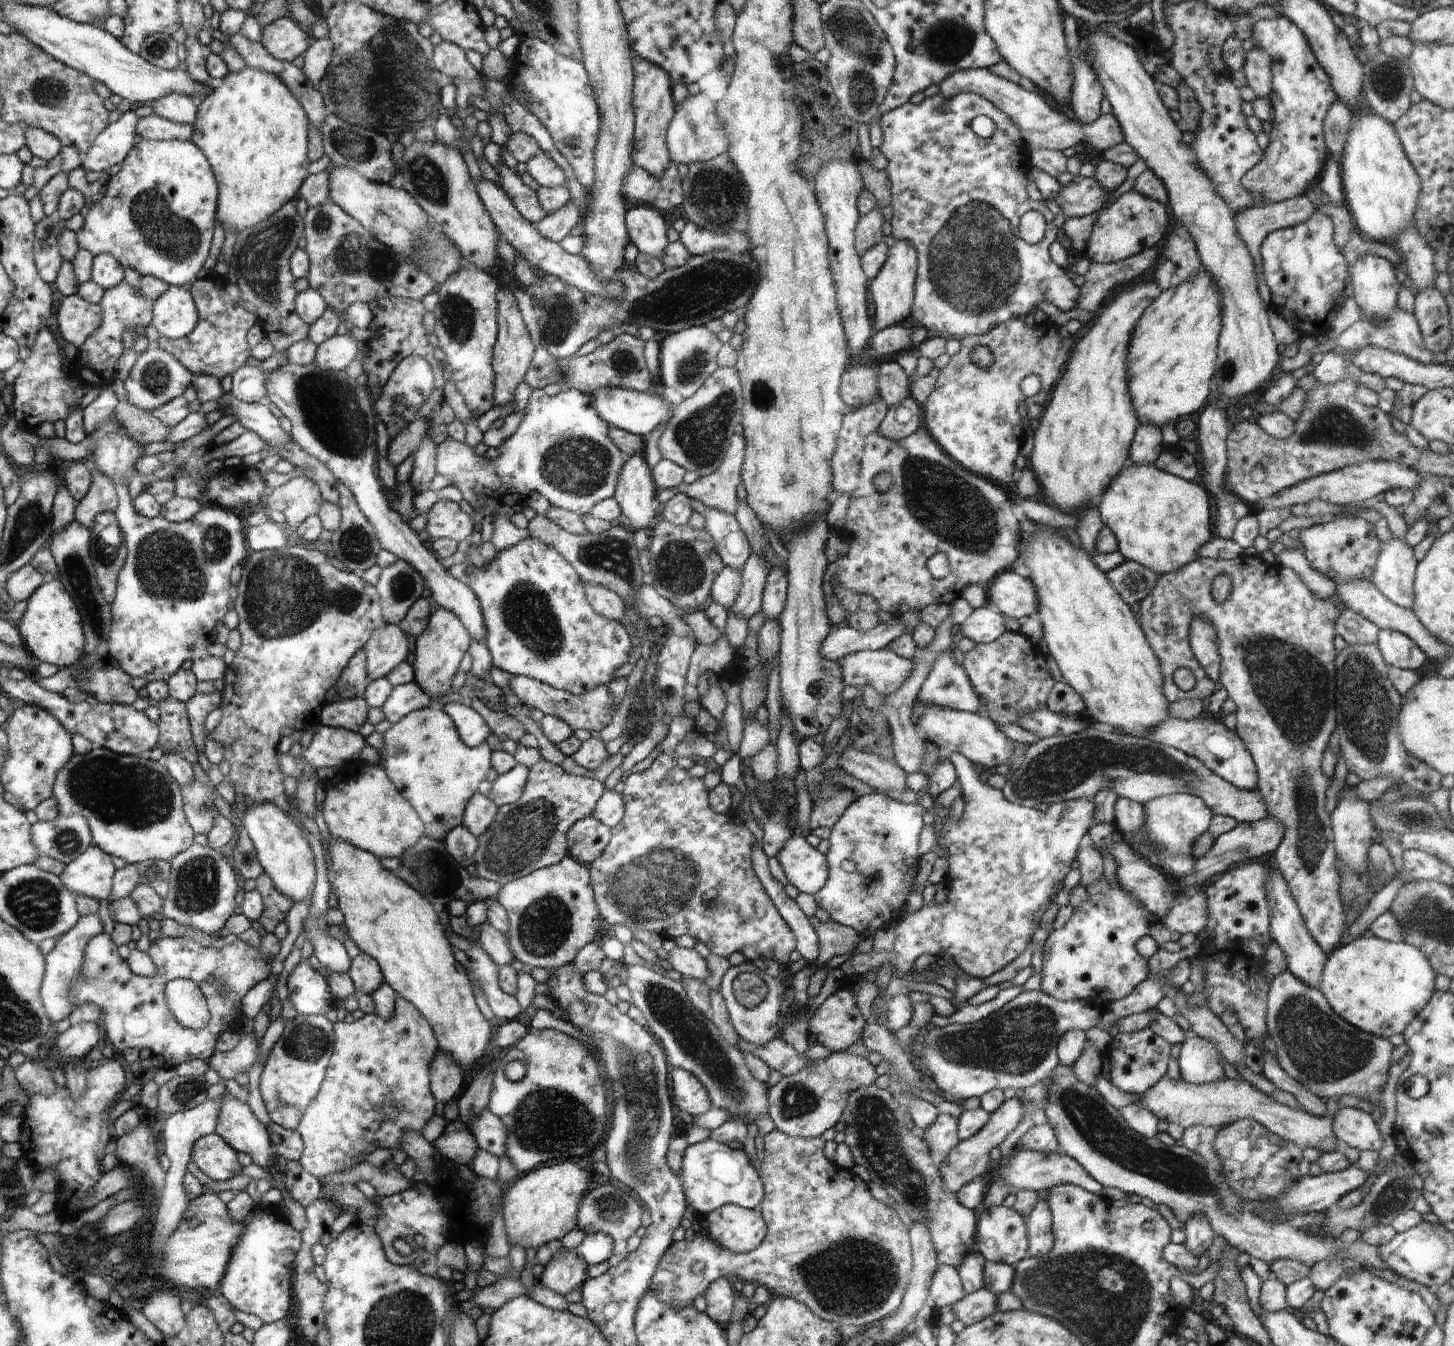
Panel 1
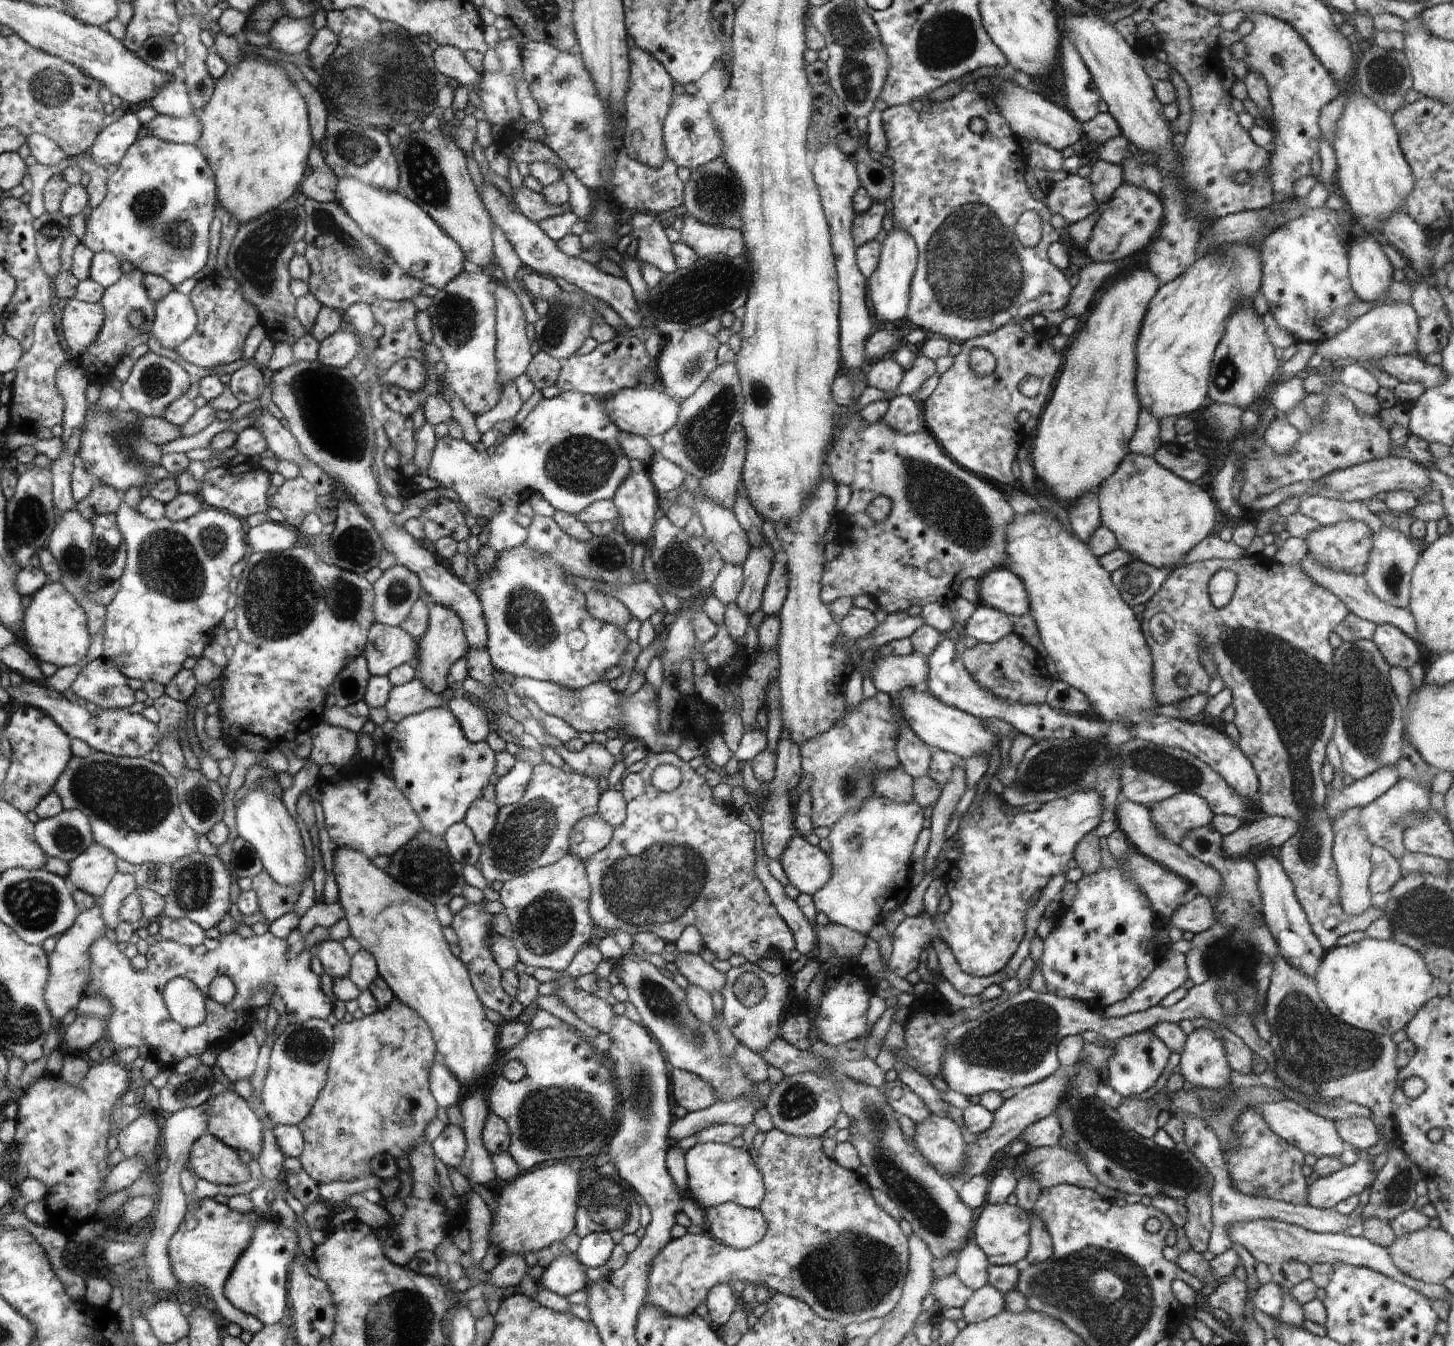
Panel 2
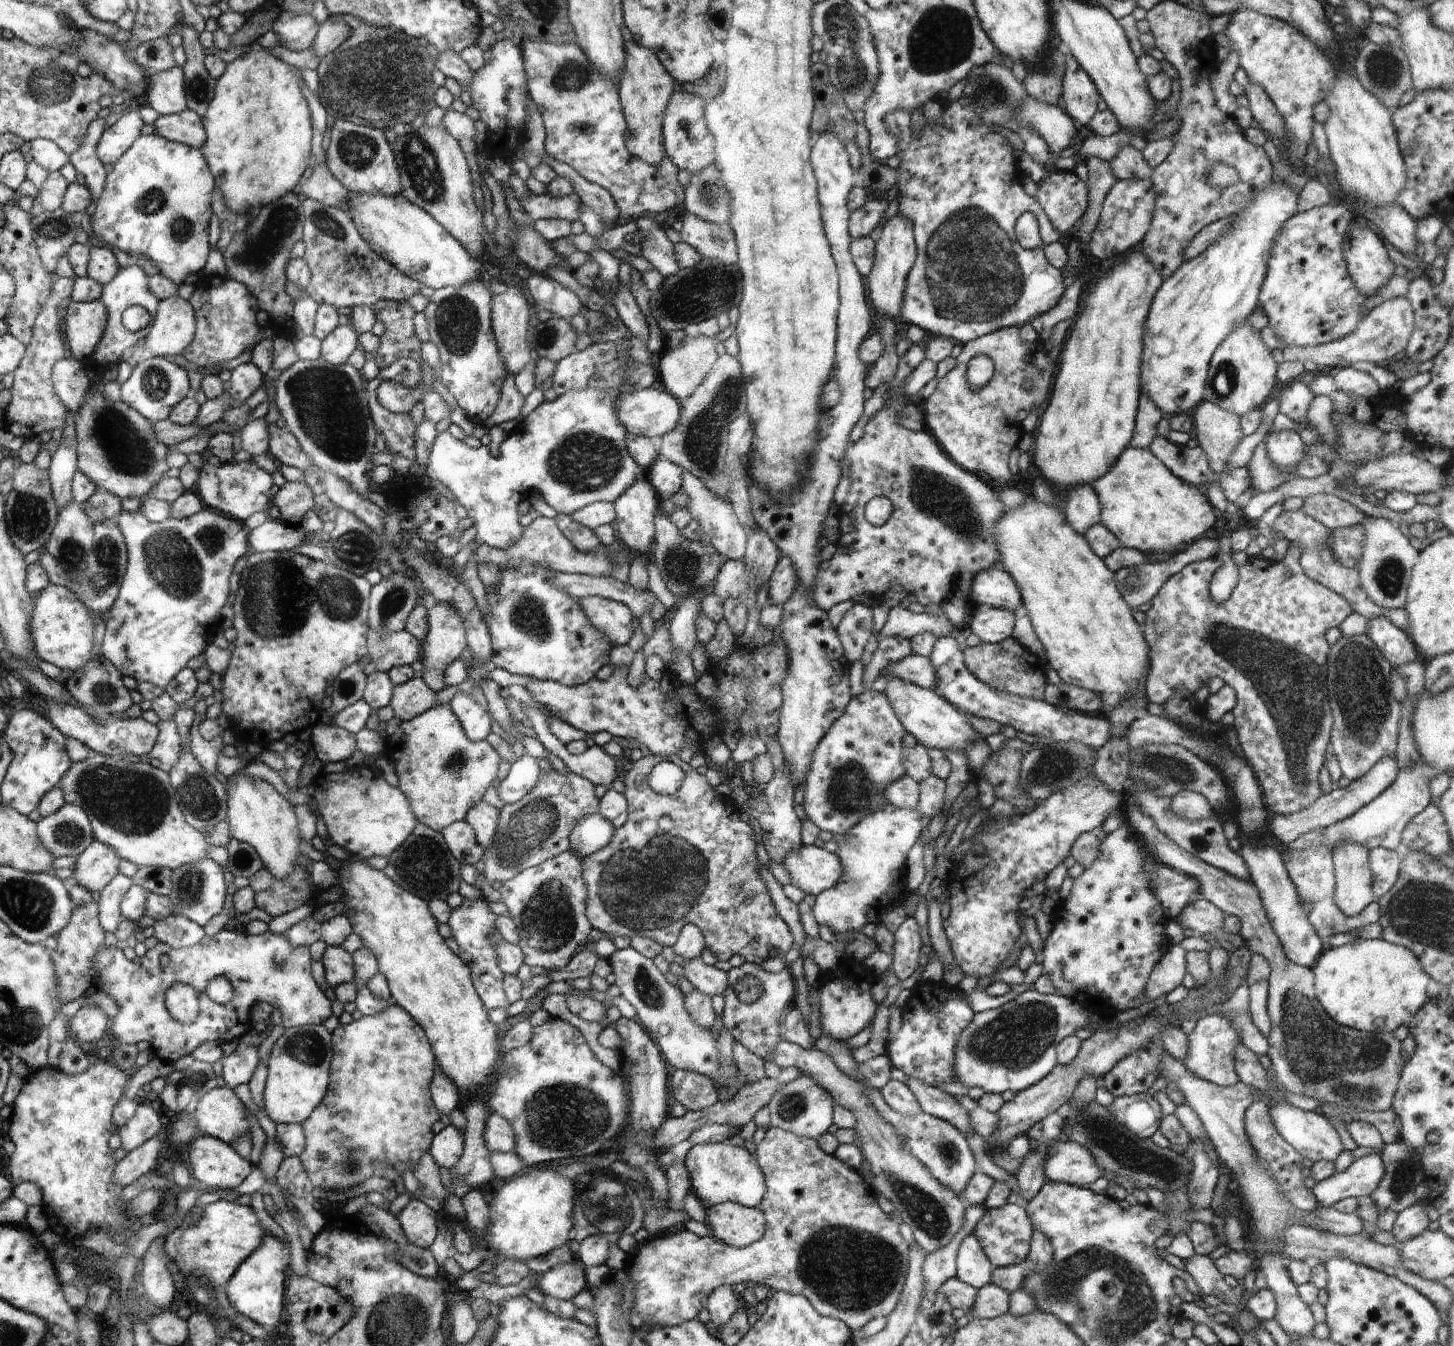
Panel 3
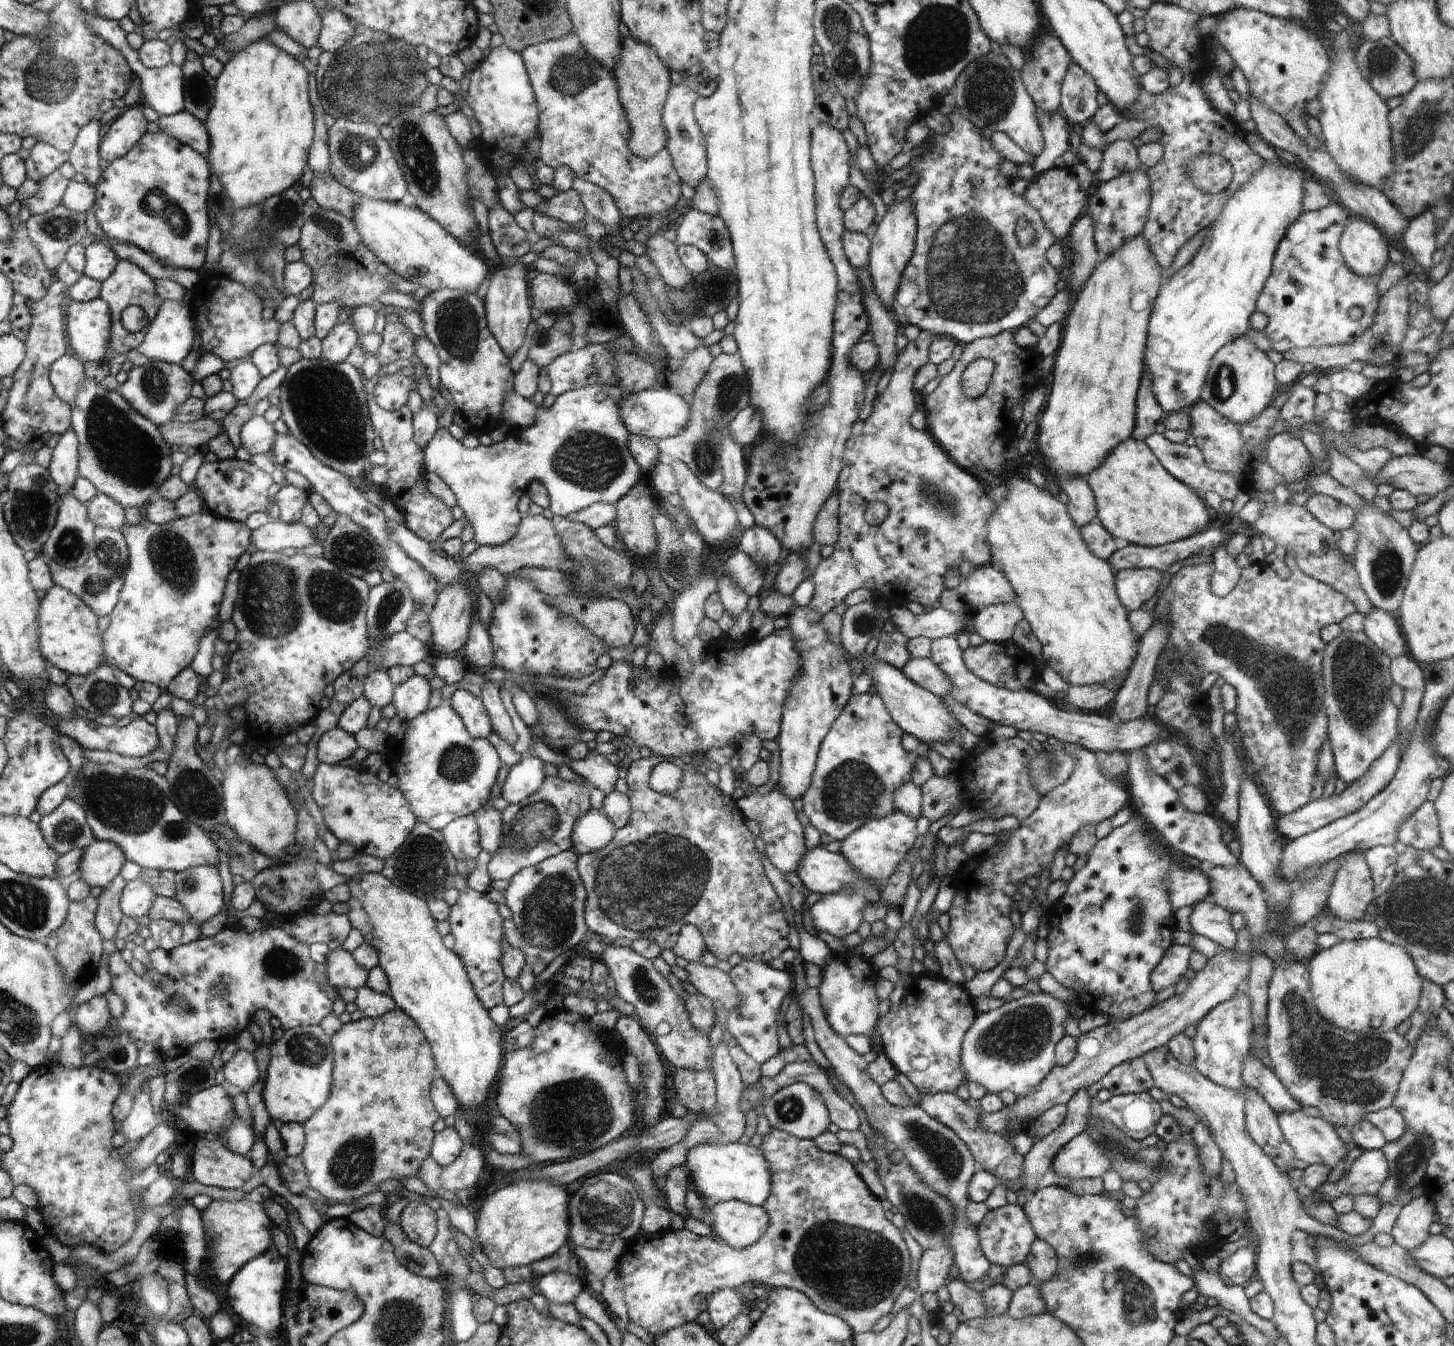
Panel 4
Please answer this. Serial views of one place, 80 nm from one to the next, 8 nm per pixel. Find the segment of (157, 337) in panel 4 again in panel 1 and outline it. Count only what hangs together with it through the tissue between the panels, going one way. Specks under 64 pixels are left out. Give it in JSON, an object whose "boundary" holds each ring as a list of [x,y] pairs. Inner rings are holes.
{"boundary":[[[169,285],[168,290],[153,303],[155,326],[160,337],[176,340],[190,335],[199,322],[198,306],[194,306],[191,291]]]}

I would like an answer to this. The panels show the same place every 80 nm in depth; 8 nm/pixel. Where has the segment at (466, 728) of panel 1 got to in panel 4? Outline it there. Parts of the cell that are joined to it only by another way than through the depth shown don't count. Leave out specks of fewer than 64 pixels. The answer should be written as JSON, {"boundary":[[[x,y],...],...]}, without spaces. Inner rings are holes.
{"boundary":[[[457,689],[448,703],[459,713],[467,731],[476,739],[486,739],[494,731],[490,714],[480,697],[475,697],[465,689]]]}

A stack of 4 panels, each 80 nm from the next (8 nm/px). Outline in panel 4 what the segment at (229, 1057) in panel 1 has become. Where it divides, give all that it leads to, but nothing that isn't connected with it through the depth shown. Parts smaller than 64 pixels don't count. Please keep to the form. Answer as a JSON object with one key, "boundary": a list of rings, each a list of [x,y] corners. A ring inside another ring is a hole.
{"boundary":[[[238,1049],[234,1057],[223,1066],[225,1080],[246,1092],[256,1077],[260,1076],[255,1053],[247,1049]]]}

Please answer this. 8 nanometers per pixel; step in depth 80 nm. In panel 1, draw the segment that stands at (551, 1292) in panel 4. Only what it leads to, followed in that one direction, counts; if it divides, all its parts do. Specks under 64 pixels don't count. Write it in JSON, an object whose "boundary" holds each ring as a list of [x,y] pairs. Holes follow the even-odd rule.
{"boundary":[[[562,1247],[546,1264],[539,1283],[563,1297],[586,1282],[586,1261],[575,1249]]]}

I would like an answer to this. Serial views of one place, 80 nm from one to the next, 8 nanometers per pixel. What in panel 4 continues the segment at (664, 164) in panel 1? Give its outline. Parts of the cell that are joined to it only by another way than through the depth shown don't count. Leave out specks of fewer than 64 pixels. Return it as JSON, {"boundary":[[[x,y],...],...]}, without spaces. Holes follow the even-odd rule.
{"boundary":[[[632,36],[625,38],[623,55],[612,70],[619,81],[620,100],[627,111],[628,120],[632,128],[630,147],[639,157],[651,159],[660,150],[665,150],[667,133],[663,127],[662,114],[670,95],[670,72],[661,60],[654,46],[647,42],[637,41]]]}

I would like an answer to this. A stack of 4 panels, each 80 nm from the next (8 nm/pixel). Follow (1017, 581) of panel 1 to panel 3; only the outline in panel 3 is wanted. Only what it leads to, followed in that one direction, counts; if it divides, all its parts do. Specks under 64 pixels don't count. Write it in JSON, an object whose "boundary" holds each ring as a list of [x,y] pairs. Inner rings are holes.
{"boundary":[[[999,565],[974,576],[969,600],[978,607],[1000,607],[1023,613],[1023,600],[1015,580]]]}

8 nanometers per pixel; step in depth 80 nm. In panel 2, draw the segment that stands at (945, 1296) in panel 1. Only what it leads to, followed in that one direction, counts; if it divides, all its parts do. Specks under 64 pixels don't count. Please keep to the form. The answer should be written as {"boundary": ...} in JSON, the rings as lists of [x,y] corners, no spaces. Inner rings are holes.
{"boundary":[[[955,1272],[942,1275],[940,1278],[936,1277],[931,1288],[930,1293],[932,1293],[935,1300],[938,1300],[941,1306],[948,1306],[948,1308],[962,1308],[962,1305],[974,1292],[957,1277]]]}

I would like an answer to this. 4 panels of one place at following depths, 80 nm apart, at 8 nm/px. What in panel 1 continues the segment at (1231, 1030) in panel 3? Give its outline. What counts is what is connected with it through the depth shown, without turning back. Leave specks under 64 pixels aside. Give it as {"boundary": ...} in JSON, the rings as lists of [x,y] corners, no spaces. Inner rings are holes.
{"boundary":[[[1196,1034],[1187,1037],[1177,1058],[1181,1078],[1197,1085],[1221,1079],[1224,1073],[1219,1064],[1218,1054],[1219,1050],[1213,1042]]]}

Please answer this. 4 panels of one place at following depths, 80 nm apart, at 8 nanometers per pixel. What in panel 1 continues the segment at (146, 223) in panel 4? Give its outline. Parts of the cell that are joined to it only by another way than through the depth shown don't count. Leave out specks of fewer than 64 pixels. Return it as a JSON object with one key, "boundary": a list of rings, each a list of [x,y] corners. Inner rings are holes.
{"boundary":[[[190,139],[188,140],[161,140],[147,141],[140,140],[135,148],[130,152],[121,170],[108,178],[104,184],[103,195],[97,200],[92,208],[89,208],[88,214],[85,216],[84,226],[76,232],[77,243],[80,249],[90,251],[94,256],[99,254],[107,254],[115,257],[124,268],[133,268],[141,275],[152,275],[166,284],[176,285],[179,287],[194,282],[194,278],[198,276],[198,272],[204,266],[204,260],[208,258],[208,250],[210,250],[210,238],[212,238],[212,230],[216,224],[216,200],[218,200],[218,182],[212,172],[210,163],[206,155],[198,148]]]}

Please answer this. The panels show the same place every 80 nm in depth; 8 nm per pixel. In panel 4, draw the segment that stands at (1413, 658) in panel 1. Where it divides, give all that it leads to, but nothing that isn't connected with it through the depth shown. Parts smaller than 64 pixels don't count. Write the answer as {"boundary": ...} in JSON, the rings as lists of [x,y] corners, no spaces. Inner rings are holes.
{"boundary":[[[1375,608],[1364,616],[1362,631],[1390,660],[1394,657],[1409,656],[1400,624],[1390,613]]]}

